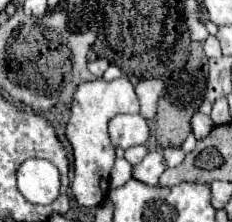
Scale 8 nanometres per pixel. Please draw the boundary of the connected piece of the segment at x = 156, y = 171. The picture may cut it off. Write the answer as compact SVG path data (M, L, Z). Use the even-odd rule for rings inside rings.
M149 151L141 163L133 165L133 179L145 185L157 185L163 171L165 171L165 159L161 151Z

